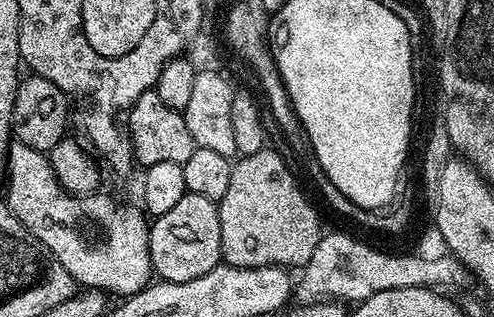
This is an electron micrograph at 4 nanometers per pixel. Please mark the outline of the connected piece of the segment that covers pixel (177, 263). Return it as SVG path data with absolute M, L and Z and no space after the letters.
M187 194L176 205L150 222L150 264L163 282L196 280L222 262L218 204L204 196Z

